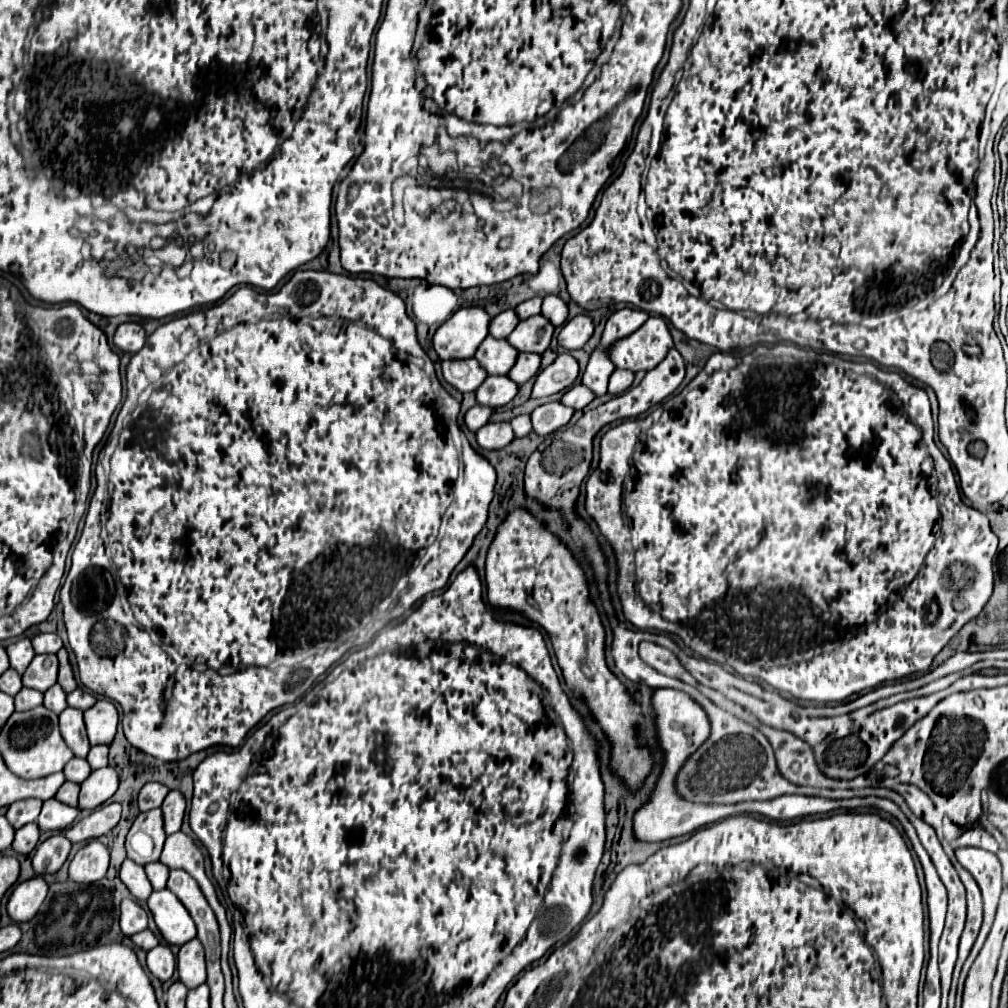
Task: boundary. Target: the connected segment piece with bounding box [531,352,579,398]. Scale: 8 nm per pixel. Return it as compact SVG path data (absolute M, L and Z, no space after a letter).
M559 354L557 360L537 374L531 398L543 398L569 388L579 376L579 364L571 354Z

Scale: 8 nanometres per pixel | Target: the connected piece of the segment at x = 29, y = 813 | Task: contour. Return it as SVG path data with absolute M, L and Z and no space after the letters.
M21 800L17 804L11 804L9 810L7 810L7 820L9 824L17 830L29 822L35 822L39 812L41 812L41 800Z

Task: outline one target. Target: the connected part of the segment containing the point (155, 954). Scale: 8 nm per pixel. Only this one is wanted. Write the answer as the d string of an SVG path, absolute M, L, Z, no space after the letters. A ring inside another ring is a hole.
M155 946L147 952L147 968L153 976L157 976L161 982L169 980L175 970L175 956L169 950L169 946Z

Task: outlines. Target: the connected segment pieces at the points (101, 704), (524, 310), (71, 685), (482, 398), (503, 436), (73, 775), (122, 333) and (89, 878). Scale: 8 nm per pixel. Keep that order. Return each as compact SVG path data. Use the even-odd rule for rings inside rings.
M97 700L97 704L85 710L85 726L89 742L95 744L111 744L115 730L119 724L117 708L109 700Z
M535 296L535 298L531 298L531 300L521 302L521 304L515 308L515 312L519 314L521 320L525 320L525 318L529 318L529 316L535 316L535 314L541 314L541 302L543 302L543 298Z
M61 648L61 652L57 652L57 658L59 658L59 684L61 684L61 688L65 688L65 692L73 692L77 688L77 682L73 678L67 650Z
M489 376L477 390L477 402L483 406L499 408L509 404L519 392L519 386L509 376Z
M489 422L481 430L477 430L477 442L485 450L497 450L505 448L509 442L513 442L515 434L509 422Z
M73 758L67 766L65 766L65 778L71 780L71 782L77 782L81 784L89 774L91 774L91 768L89 768L89 762L85 758Z
M137 322L121 324L115 332L115 338L113 338L117 348L121 348L125 352L131 352L131 354L139 352L145 346L145 340L147 340L147 334L145 334L143 326L137 324Z
M99 840L85 844L69 864L69 878L79 884L101 880L109 868L109 848Z

